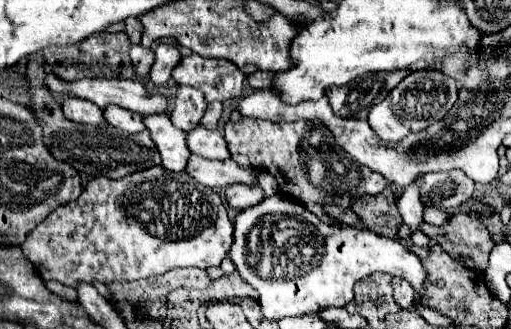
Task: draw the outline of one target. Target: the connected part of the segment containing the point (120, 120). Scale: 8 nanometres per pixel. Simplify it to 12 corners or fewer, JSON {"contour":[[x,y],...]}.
{"contour":[[105,107],[109,125],[127,133],[145,129],[143,115]]}

